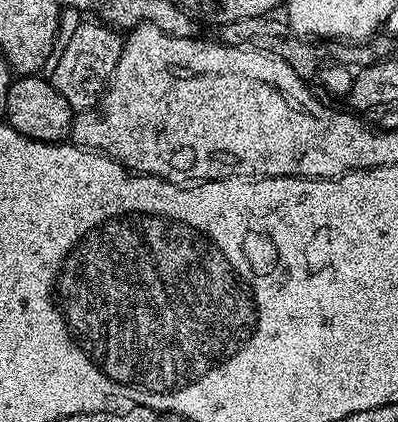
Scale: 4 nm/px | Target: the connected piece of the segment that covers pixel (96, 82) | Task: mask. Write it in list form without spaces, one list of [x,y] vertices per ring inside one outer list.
[[[95,22],[78,24],[73,29],[72,36],[65,43],[63,40],[50,67],[50,81],[56,86],[58,93],[66,97],[66,101],[76,113],[88,111],[99,101],[112,80],[112,74],[118,65],[118,57],[122,57],[124,48],[124,35],[119,30],[103,22]]]

